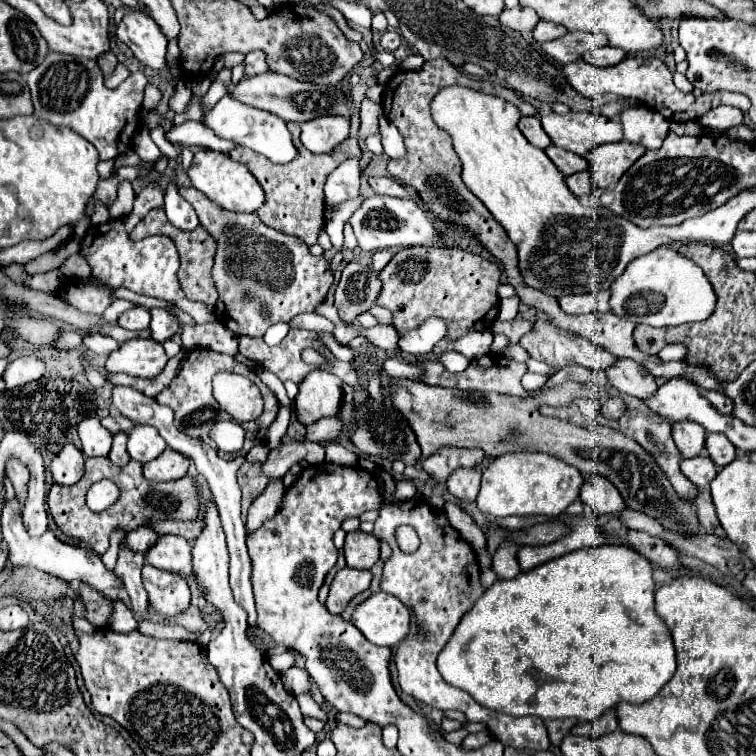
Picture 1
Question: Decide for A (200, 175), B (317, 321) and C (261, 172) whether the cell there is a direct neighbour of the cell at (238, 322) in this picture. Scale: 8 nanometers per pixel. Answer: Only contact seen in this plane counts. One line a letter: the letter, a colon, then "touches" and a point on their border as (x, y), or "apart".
A: touches (218, 204)
B: touches (301, 313)
C: touches (281, 231)

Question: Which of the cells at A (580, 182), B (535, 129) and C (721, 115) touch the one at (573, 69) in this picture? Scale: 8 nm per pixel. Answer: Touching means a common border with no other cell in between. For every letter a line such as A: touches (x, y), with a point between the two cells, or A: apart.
A: apart
B: apart
C: touches (723, 104)

